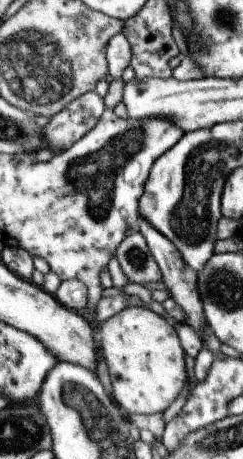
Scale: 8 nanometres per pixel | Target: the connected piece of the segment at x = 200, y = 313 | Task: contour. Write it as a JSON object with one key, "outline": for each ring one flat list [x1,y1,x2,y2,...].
{"outline":[[143,216,139,219,140,232,144,234,149,246,151,247,151,252,157,260,157,264,161,267,161,272,163,272,163,283,169,291,172,299,181,307,181,310,185,313,185,324,195,328,197,332,201,333,203,327,207,326,207,318,205,318,205,310,203,302,201,300,201,294,199,294,199,272,193,270,185,262,183,254,179,252,179,249,173,242,171,242,162,232,159,232,151,222,143,220]]}

